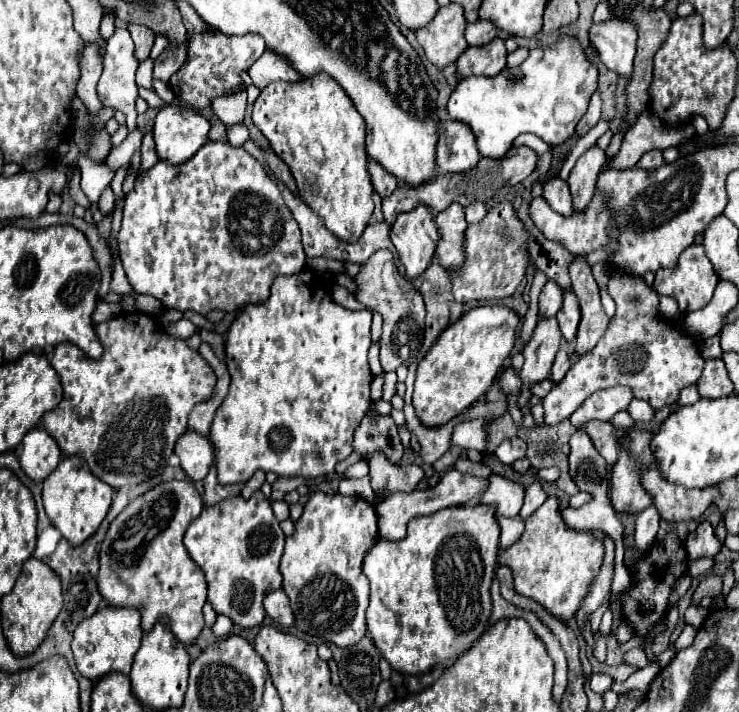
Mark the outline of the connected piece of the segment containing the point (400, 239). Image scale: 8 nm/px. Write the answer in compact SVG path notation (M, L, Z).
M417 205L413 211L401 213L391 225L389 237L399 253L407 277L417 279L429 267L439 239L433 213L425 205Z

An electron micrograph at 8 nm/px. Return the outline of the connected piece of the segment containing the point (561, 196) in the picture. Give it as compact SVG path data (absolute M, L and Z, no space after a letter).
M547 177L543 181L543 197L547 199L547 203L551 205L553 211L557 211L561 215L571 215L573 213L569 185L565 181L561 181L559 177L555 177L555 179Z

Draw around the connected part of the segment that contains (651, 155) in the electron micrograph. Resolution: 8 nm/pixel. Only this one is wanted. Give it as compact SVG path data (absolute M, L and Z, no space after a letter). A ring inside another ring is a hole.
M653 149L653 151L647 151L641 159L639 159L639 167L641 169L645 169L645 171L655 171L655 169L659 169L659 165L663 165L665 161L663 161L663 151L659 151L659 149Z

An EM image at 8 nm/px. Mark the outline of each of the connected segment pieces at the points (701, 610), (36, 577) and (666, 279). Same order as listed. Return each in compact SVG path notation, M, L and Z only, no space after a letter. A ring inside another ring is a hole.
M691 605L691 607L685 611L685 623L697 629L707 615L709 615L709 609L707 609L707 607L703 607L703 605L701 605L701 607Z
M35 557L27 559L23 563L23 571L13 591L1 599L1 625L3 625L5 639L9 643L9 649L15 655L33 653L45 639L45 633L55 621L55 617L59 615L61 607L63 607L63 595L61 595L59 575L43 561Z
M689 245L681 253L675 269L659 269L659 273L655 273L653 289L659 295L669 295L669 297L677 299L681 313L689 313L689 311L703 309L711 301L717 283L719 283L719 277L711 265L711 261L707 259L703 245Z

